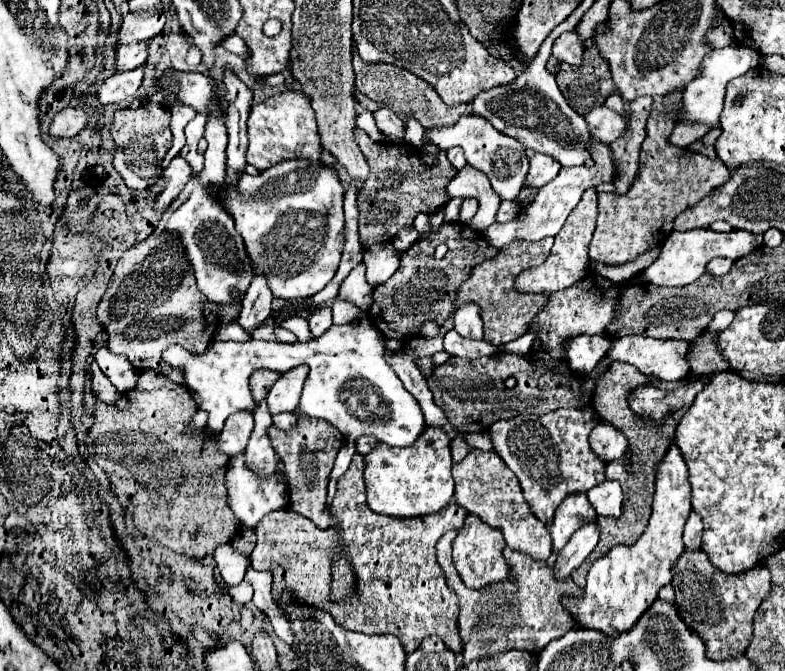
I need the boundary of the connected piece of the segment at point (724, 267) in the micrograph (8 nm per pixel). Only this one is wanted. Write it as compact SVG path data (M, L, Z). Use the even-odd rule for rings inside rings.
M714 258L708 266L706 266L706 272L710 272L712 276L724 276L728 274L732 266L732 260L726 260L726 258Z

